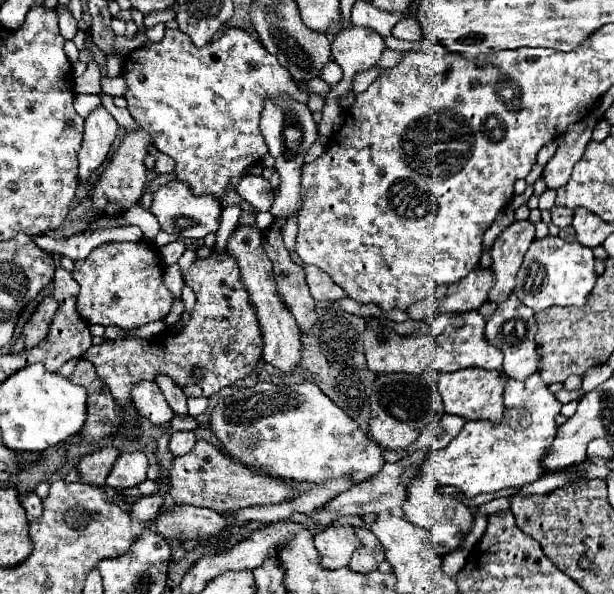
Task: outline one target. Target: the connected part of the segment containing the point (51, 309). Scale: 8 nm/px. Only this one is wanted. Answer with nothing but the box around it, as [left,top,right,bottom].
[24,296,58,348]

